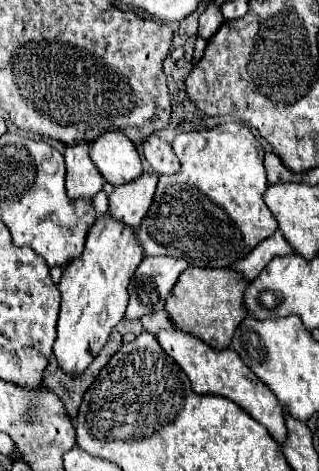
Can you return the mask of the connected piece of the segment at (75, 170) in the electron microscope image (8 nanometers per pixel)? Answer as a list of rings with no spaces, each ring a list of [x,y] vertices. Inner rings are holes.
[[[79,143],[65,149],[65,165],[67,165],[67,181],[65,191],[69,199],[79,197],[95,197],[101,189],[105,179],[93,165],[89,157],[89,145]]]

